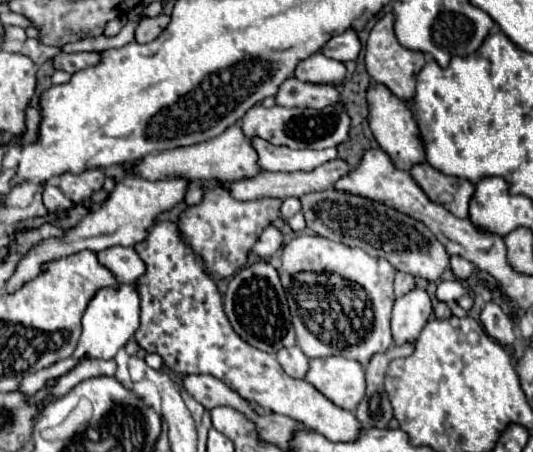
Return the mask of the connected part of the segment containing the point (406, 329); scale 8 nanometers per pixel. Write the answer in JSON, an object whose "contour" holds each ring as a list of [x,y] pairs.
{"contour":[[[415,286],[409,294],[397,298],[391,316],[391,330],[395,344],[405,344],[409,340],[415,340],[421,334],[423,326],[427,324],[431,312],[433,306],[425,288]]]}

